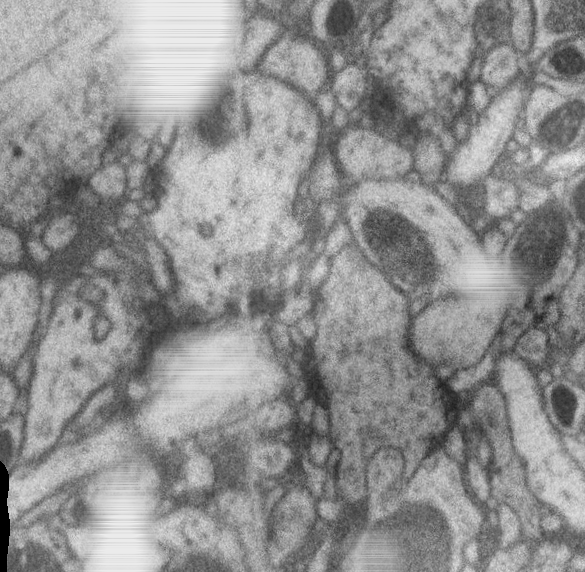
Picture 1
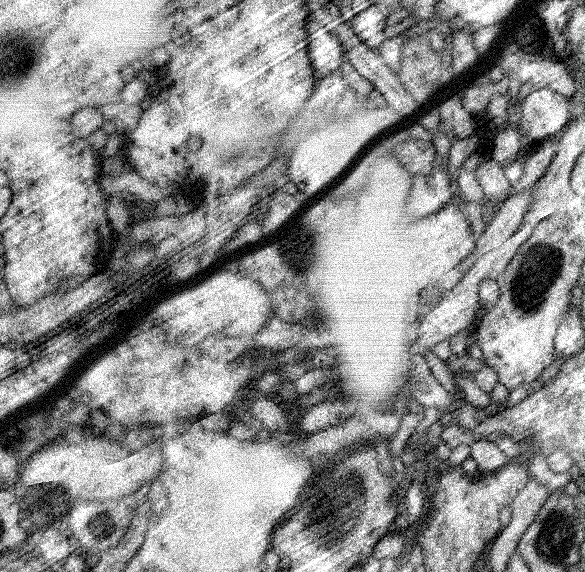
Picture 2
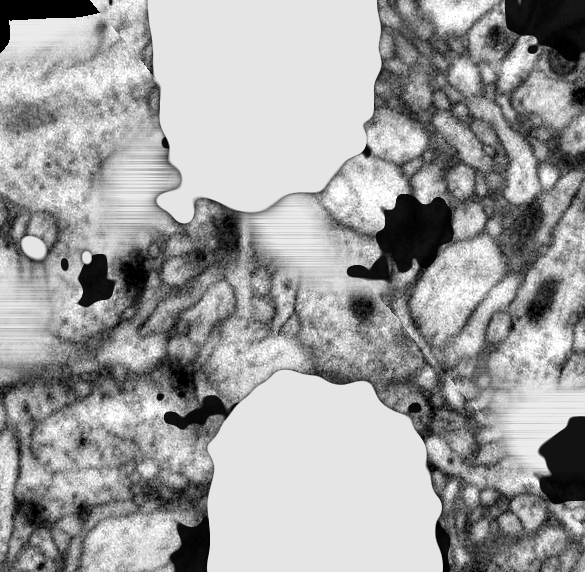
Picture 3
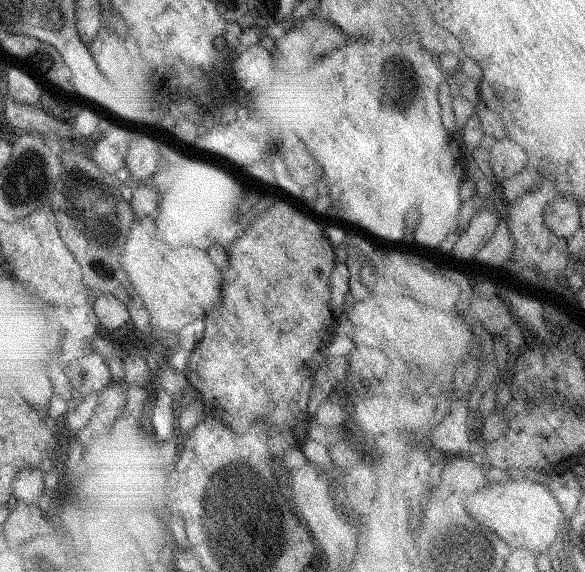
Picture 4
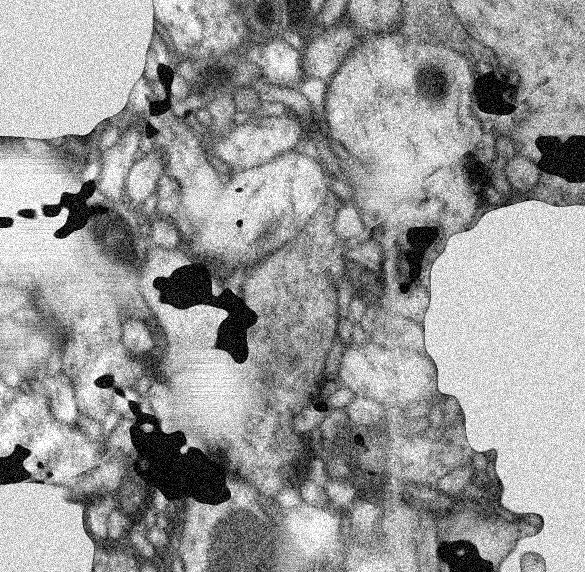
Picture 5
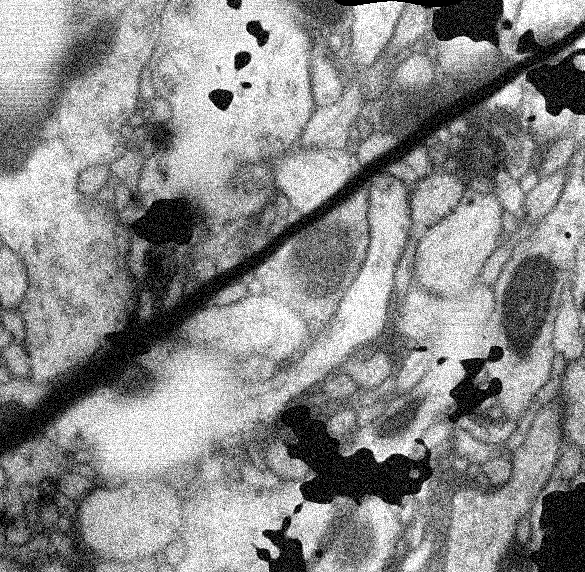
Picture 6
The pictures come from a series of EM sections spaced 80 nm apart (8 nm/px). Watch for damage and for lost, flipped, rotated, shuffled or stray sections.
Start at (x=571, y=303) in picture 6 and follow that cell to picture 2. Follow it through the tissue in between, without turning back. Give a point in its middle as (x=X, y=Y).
(x=571, y=339)

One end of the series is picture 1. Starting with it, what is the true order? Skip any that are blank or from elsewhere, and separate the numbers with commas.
1, 4, 5, 3, 2, 6

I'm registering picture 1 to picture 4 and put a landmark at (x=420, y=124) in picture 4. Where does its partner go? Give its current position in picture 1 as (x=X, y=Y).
(x=195, y=145)

